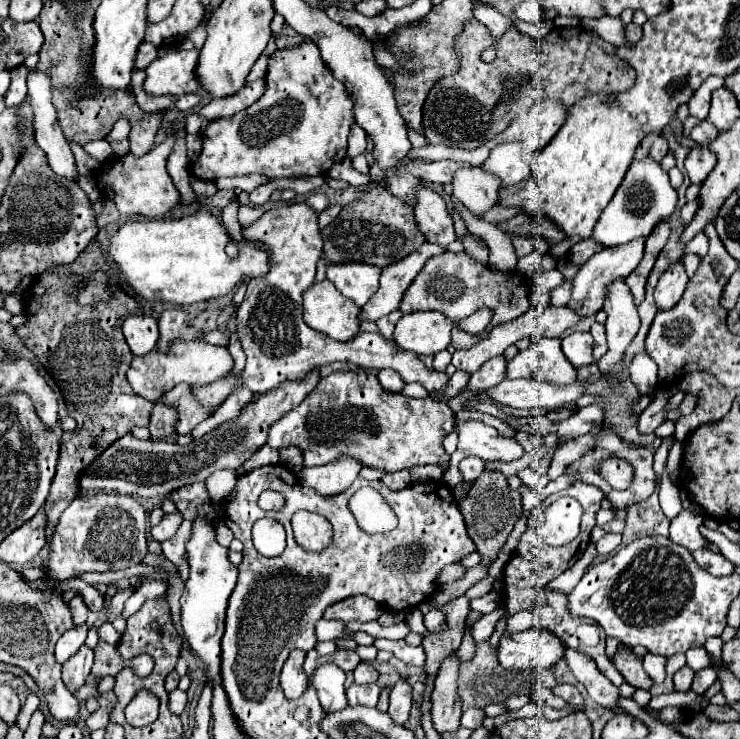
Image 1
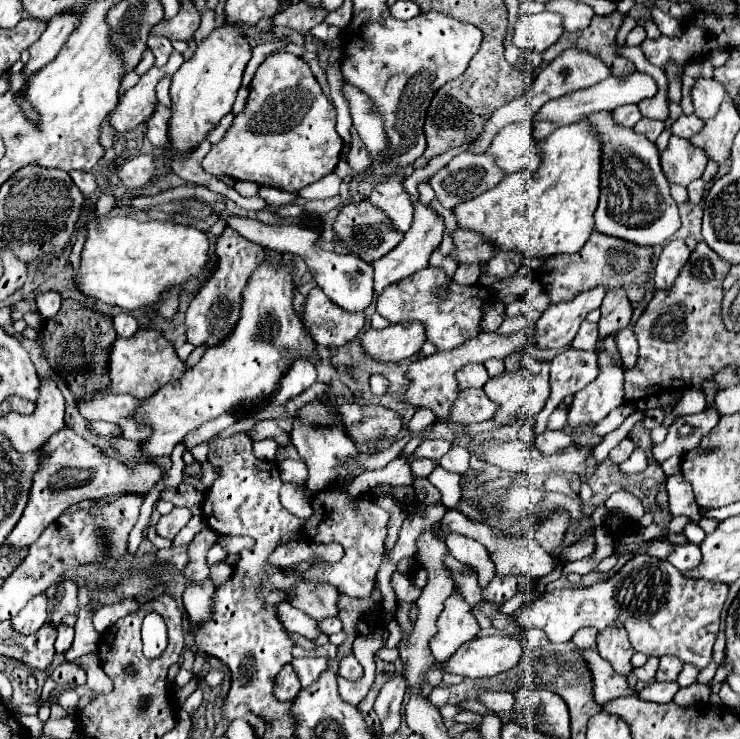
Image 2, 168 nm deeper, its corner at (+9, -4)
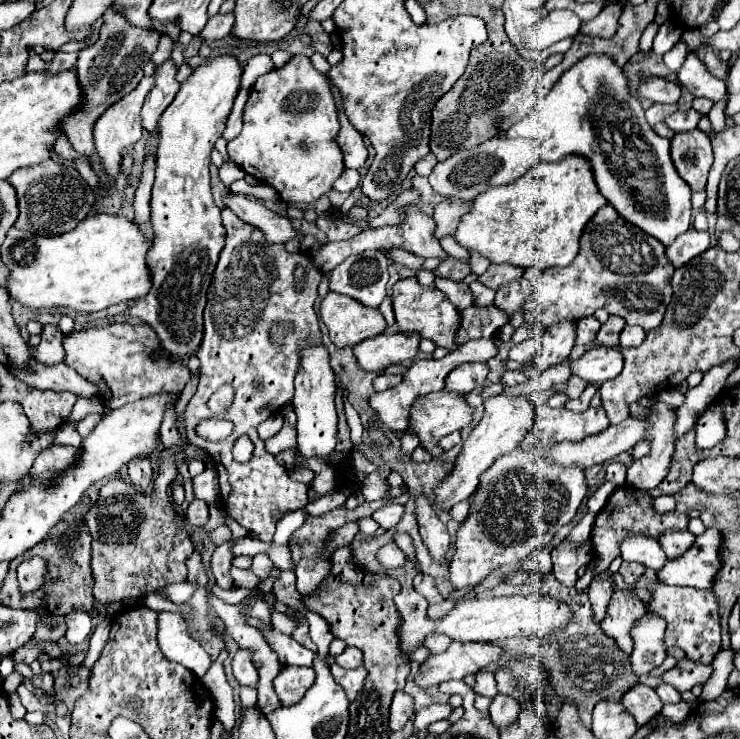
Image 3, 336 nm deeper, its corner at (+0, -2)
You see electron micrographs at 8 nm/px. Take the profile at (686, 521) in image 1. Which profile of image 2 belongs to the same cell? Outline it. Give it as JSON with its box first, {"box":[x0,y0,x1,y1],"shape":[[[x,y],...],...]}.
{"box":[645,542,673,558],"shape":[[[653,542],[645,554],[649,556],[655,556],[655,558],[667,558],[667,554],[673,550],[673,544],[671,542]]]}

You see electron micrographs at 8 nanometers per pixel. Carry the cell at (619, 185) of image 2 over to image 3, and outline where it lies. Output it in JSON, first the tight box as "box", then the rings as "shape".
{"box":[508,54,690,246],"shape":[[[590,54],[562,74],[562,78],[556,82],[556,96],[558,96],[556,98],[558,106],[554,116],[546,116],[544,112],[528,114],[528,118],[524,118],[518,124],[518,128],[514,124],[508,130],[508,136],[516,138],[518,134],[522,138],[534,138],[538,142],[544,142],[540,138],[550,138],[550,160],[560,160],[568,152],[584,154],[592,162],[600,194],[624,220],[638,226],[646,234],[658,238],[664,246],[668,246],[670,240],[676,240],[680,234],[684,234],[690,228],[690,194],[688,194],[690,186],[678,176],[670,160],[670,140],[660,138],[652,130],[652,126],[648,126],[644,118],[644,108],[630,94],[622,68],[618,68],[610,56]]]}

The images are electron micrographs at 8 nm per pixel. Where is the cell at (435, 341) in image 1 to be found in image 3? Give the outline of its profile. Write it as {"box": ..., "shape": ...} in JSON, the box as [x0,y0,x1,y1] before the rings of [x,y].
{"box":[354,332,422,370],"shape":[[[382,332],[354,346],[354,354],[364,370],[384,370],[392,364],[416,358],[422,336],[416,332]]]}

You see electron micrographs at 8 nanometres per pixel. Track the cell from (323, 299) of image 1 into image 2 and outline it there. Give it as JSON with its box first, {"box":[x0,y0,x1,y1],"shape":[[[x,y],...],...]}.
{"box":[305,288,365,348],"shape":[[[313,288],[305,302],[305,324],[311,328],[311,336],[317,344],[325,348],[335,348],[335,346],[345,346],[349,340],[353,340],[361,332],[361,328],[365,326],[365,314],[347,312],[337,304],[333,304],[319,288]]]}

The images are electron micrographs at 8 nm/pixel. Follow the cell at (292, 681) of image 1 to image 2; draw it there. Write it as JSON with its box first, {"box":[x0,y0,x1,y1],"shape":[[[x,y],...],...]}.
{"box":[275,664,301,702],"shape":[[[285,664],[283,670],[279,672],[277,680],[275,680],[275,698],[281,700],[281,702],[289,702],[299,694],[299,690],[301,690],[299,678],[291,670],[291,666]]]}

